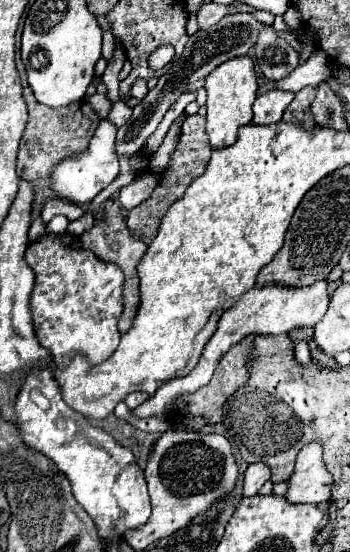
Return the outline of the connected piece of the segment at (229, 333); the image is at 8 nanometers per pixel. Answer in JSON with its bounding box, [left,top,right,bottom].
[132,280,330,418]

